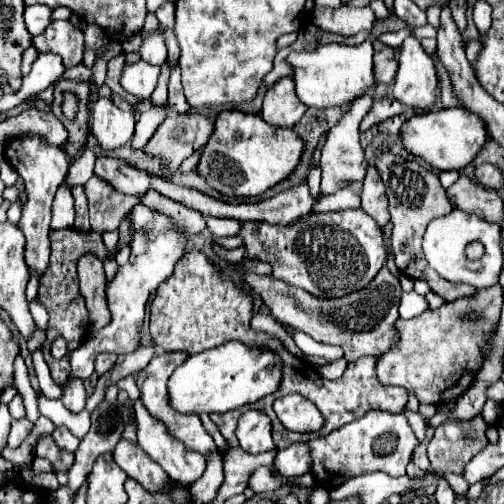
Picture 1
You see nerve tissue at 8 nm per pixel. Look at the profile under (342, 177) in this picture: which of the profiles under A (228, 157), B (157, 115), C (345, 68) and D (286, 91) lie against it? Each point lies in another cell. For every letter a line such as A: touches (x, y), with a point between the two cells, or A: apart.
A: apart
B: apart
C: touches (358, 98)
D: apart

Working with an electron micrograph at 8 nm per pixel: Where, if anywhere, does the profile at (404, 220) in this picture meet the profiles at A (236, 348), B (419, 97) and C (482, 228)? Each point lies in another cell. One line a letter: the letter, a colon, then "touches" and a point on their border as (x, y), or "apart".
A: apart
B: apart
C: touches (430, 265)

